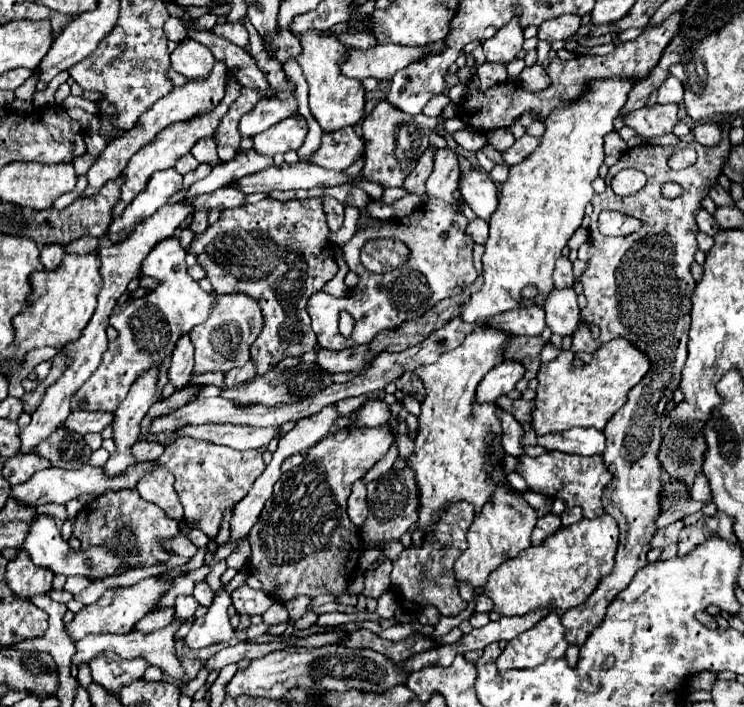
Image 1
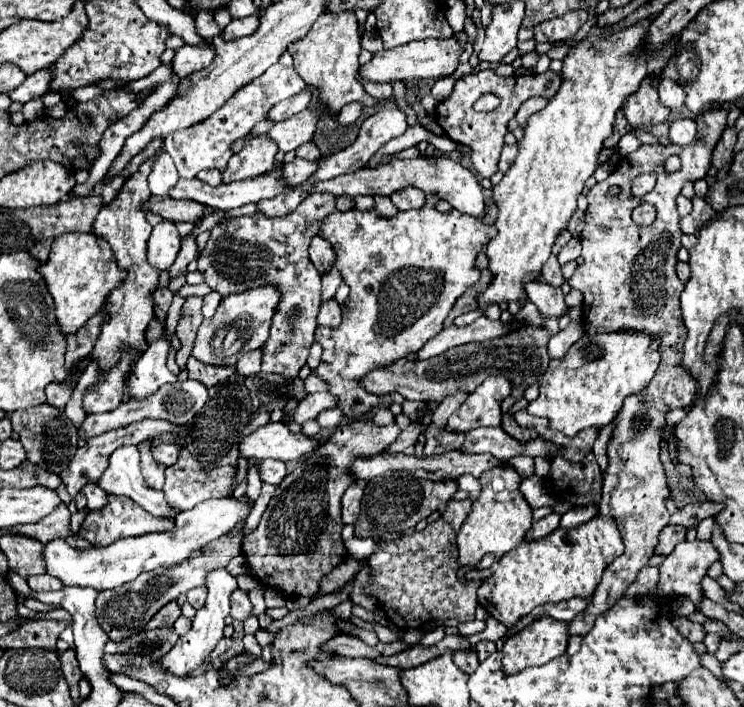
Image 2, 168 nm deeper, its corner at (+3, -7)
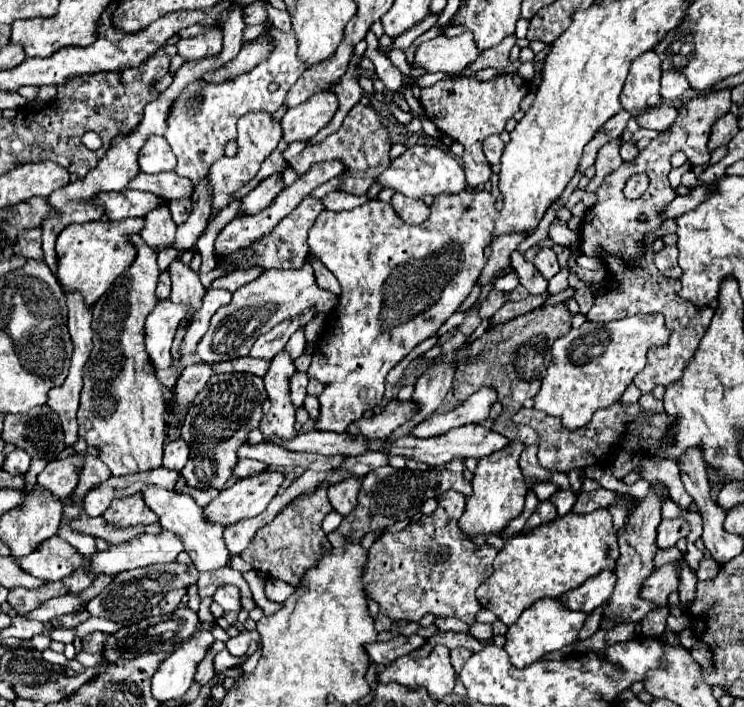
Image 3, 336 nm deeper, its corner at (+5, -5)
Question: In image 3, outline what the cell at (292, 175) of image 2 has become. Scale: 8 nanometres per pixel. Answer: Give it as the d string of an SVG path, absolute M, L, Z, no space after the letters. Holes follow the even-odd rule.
M275 172L267 178L263 178L245 198L243 198L243 206L241 212L259 212L263 210L267 204L271 204L271 200L283 190L283 174Z

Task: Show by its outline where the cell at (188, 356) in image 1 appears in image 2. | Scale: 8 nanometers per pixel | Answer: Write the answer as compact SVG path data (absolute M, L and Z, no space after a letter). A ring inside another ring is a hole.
M189 296L189 298L185 298L185 304L181 308L181 318L179 318L179 324L177 324L177 336L181 340L181 350L177 352L179 368L185 368L187 358L191 354L191 348L193 348L193 342L197 338L197 328L203 320L201 304L203 304L203 298Z

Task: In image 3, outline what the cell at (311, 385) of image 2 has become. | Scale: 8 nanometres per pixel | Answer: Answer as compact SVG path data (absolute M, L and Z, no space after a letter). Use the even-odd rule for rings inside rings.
M295 372L291 378L291 400L295 406L303 406L303 400L307 396L307 384L309 376L305 372Z

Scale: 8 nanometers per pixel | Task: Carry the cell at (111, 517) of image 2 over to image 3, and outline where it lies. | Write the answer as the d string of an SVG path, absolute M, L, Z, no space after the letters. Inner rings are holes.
M139 494L127 496L123 500L115 500L115 504L111 504L111 508L107 508L103 518L109 524L119 526L119 528L139 526L139 524L157 524L159 522L155 512L151 512L147 508L147 504L143 504L143 498Z

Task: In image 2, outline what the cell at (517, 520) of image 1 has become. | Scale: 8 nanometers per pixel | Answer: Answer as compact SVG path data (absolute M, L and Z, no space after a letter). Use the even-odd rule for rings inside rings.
M507 462L505 466L495 466L493 470L489 470L489 474L481 474L479 478L481 494L477 500L473 500L473 510L457 534L461 566L467 564L477 566L487 552L493 552L497 558L501 558L503 554L507 554L509 550L517 548L523 542L525 532L531 528L533 514L531 514L531 506L519 492L521 480L523 478Z

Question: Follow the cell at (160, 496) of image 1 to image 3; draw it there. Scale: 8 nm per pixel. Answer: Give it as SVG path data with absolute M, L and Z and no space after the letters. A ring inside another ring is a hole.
M131 234L129 238L137 250L133 264L115 280L109 294L103 294L93 306L91 328L95 340L83 374L85 384L77 412L79 436L85 438L87 444L103 446L99 458L109 466L113 476L159 468L165 442L163 386L157 382L145 352L145 320L157 304L157 252L151 250L139 234Z

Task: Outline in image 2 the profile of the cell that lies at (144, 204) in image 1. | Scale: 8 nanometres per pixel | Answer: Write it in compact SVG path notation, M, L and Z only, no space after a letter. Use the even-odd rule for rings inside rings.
M159 152L155 156L155 162L153 162L153 170L149 174L149 188L151 188L151 194L155 196L169 196L169 190L177 184L179 180L179 174L177 174L177 168L173 164L173 160L167 156L167 152Z

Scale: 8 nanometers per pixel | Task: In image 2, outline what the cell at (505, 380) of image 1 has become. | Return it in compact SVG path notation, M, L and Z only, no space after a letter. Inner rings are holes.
M487 378L449 418L447 430L467 432L477 426L501 426L501 402L511 394L509 388L507 378Z

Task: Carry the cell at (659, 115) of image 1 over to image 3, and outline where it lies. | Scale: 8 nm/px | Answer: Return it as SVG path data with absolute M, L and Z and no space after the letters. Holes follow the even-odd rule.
M655 52L639 56L629 70L621 92L621 106L631 114L641 114L663 104L659 96L659 78L661 78L661 60Z

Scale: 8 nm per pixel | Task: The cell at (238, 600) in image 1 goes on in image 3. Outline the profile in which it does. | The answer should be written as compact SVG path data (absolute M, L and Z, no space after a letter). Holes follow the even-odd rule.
M219 586L213 600L225 610L225 612L239 612L241 610L241 592L237 586Z

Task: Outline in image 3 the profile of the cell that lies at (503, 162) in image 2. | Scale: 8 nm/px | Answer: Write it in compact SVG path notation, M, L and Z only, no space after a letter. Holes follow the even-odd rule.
M491 136L491 138L487 138L483 142L483 152L485 152L485 156L487 156L487 160L491 164L499 164L501 154L503 154L503 148L505 148L505 144L501 142L499 136Z

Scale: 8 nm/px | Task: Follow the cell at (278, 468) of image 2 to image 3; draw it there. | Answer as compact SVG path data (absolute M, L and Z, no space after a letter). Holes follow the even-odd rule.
M239 460L239 464L235 466L235 476L239 478L249 478L249 476L257 476L259 472L265 472L267 464L259 462L259 460Z

